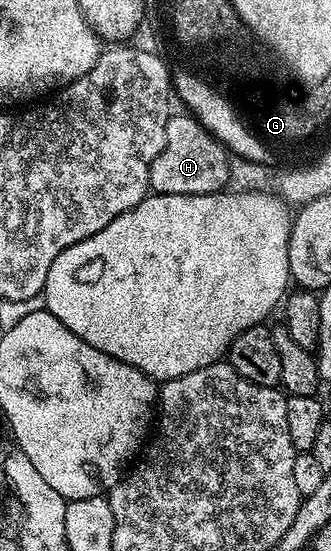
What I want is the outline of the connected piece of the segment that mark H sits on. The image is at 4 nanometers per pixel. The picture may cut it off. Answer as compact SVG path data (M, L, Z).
M183 114L168 116L166 145L162 145L162 153L158 153L150 165L149 188L158 195L214 195L223 192L229 186L229 150L195 116Z

